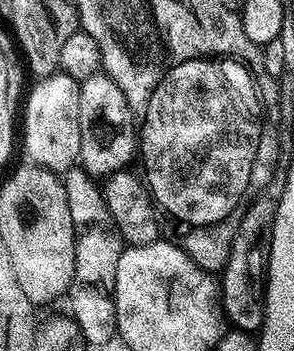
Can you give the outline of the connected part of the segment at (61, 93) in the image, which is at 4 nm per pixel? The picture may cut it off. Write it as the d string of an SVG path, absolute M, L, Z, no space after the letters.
M62 72L40 78L27 94L27 111L23 114L23 146L32 163L47 170L62 172L79 162L81 128L79 127L79 83Z

